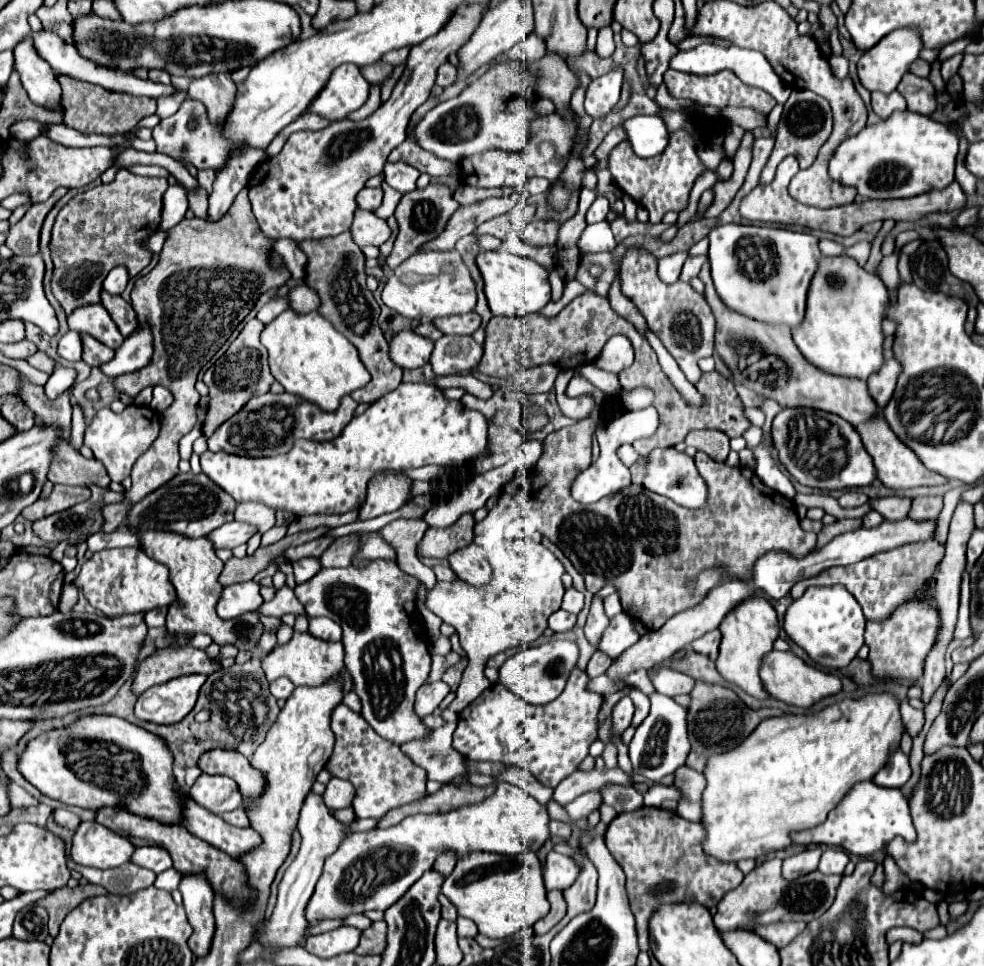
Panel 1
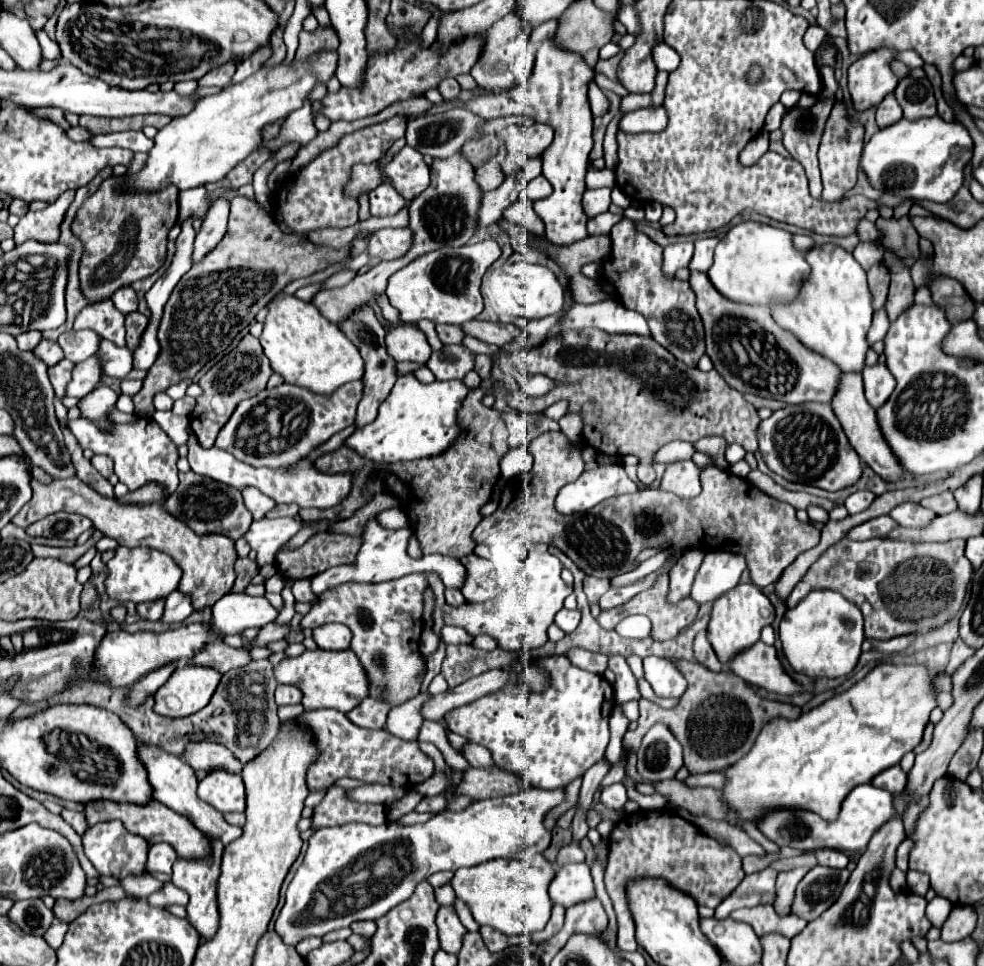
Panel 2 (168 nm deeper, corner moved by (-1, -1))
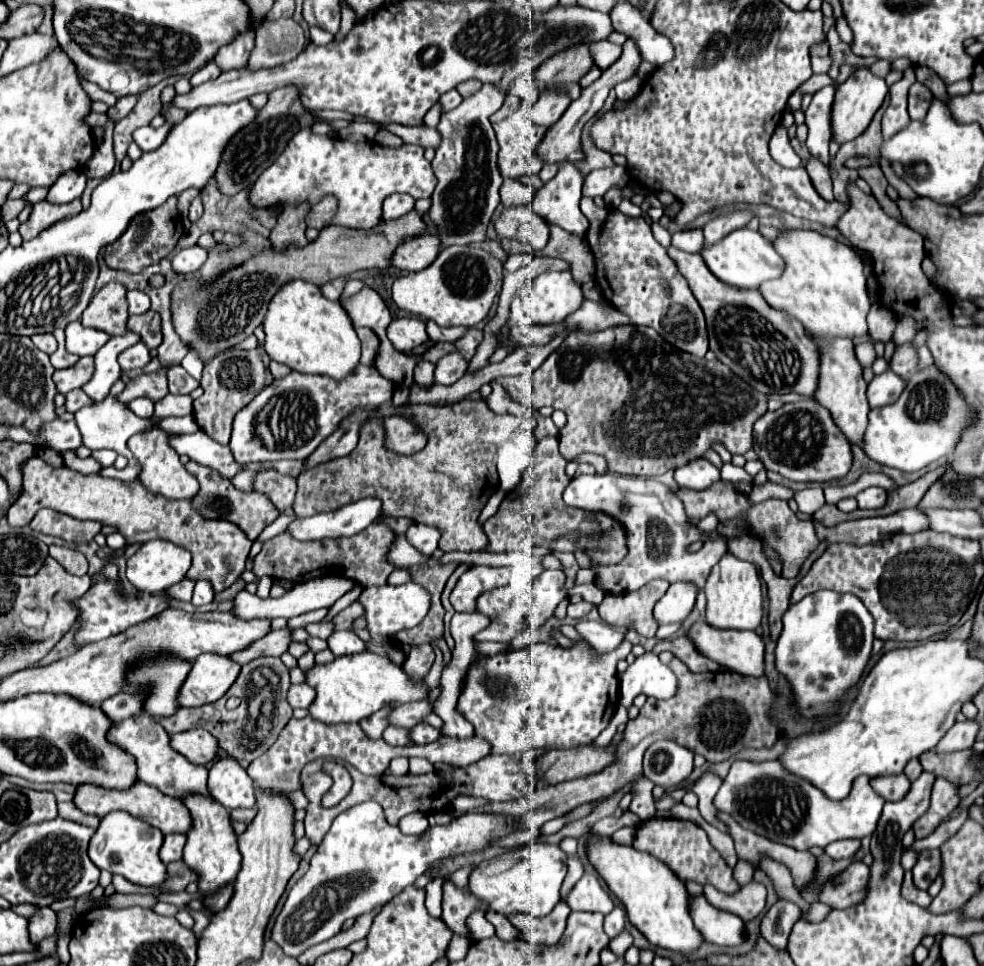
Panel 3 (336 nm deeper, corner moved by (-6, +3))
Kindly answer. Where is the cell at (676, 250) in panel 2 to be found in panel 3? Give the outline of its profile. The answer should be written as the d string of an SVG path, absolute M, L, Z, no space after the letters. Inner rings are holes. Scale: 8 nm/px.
M690 229L690 231L678 231L672 235L672 245L686 253L698 253L704 247L704 235L702 229Z

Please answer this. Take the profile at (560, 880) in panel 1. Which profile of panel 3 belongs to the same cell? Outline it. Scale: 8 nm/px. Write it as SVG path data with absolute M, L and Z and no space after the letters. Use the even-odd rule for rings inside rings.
M592 873L582 875L582 879L574 885L566 903L572 911L590 911L602 915L608 915L614 909L612 897L602 889L600 879Z

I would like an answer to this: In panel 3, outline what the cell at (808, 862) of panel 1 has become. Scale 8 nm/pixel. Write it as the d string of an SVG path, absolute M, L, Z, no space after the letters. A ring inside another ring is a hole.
M776 901L760 923L760 933L766 937L770 945L776 949L786 949L788 935L794 927L794 923L800 919L800 909L790 901Z

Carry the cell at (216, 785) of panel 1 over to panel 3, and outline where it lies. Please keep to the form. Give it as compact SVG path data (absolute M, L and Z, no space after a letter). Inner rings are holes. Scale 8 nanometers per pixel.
M232 757L216 759L208 771L208 793L228 811L234 807L254 807L254 783L246 769Z

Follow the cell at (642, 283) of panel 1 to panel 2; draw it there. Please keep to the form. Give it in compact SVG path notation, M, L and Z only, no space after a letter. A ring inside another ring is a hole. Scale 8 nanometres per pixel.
M621 219L611 229L613 251L611 257L603 263L601 275L611 281L619 293L619 301L643 317L647 317L651 327L651 337L673 353L679 361L689 367L697 367L699 359L705 355L705 331L701 315L695 307L695 293L689 283L679 279L667 279L661 273L663 249L653 243L647 235L635 231L635 225L629 219Z

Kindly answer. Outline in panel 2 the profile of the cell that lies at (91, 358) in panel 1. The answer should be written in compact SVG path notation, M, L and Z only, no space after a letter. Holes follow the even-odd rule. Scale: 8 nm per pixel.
M101 341L95 355L101 357L101 371L109 377L125 377L133 369L131 351L127 347L117 347L111 341Z

